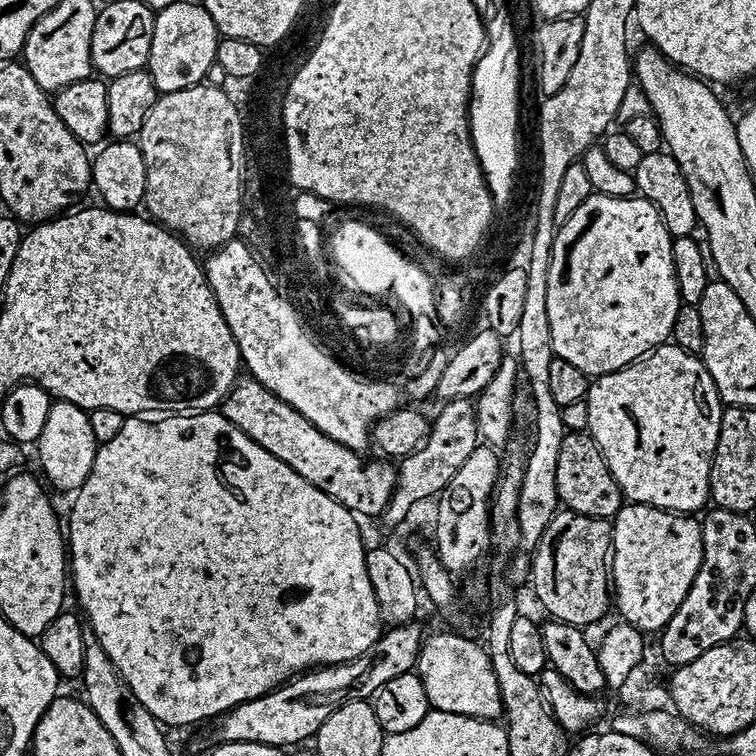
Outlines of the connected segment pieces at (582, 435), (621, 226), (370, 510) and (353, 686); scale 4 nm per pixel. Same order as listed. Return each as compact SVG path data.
M565 431L562 450L558 450L558 470L554 474L554 482L560 504L567 511L583 516L608 520L615 517L619 508L623 508L626 503L626 497L620 491L614 474L610 474L610 466L606 466L602 450L587 431Z
M593 194L570 214L565 224L559 225L556 237L552 243L550 254L550 270L546 282L546 314L550 314L550 338L552 339L552 351L566 362L578 366L578 370L588 373L589 377L604 376L607 372L616 372L620 368L648 355L654 348L660 347L671 337L674 326L674 314L678 314L682 301L678 294L678 282L674 274L674 258L672 257L672 236L666 230L664 220L649 200L645 200L639 194L630 196L602 196Z
M251 378L237 379L236 385L228 391L222 411L230 423L238 426L242 434L258 442L262 450L286 462L290 470L302 474L306 482L318 486L322 494L334 498L357 517L379 517L388 507L388 500L396 486L397 469L388 465L391 463L387 459L363 460L365 457L361 453L354 452L322 434L310 421L302 418L298 410L266 390L262 382Z
M413 622L389 627L381 631L374 646L358 654L358 658L305 671L266 695L225 712L219 721L224 731L223 743L254 742L284 750L287 744L296 744L299 740L311 741L322 722L326 722L326 718L330 718L338 706L351 700L368 700L376 695L382 685L390 682L390 678L398 678L398 674L415 669L422 643L422 631L418 624Z

